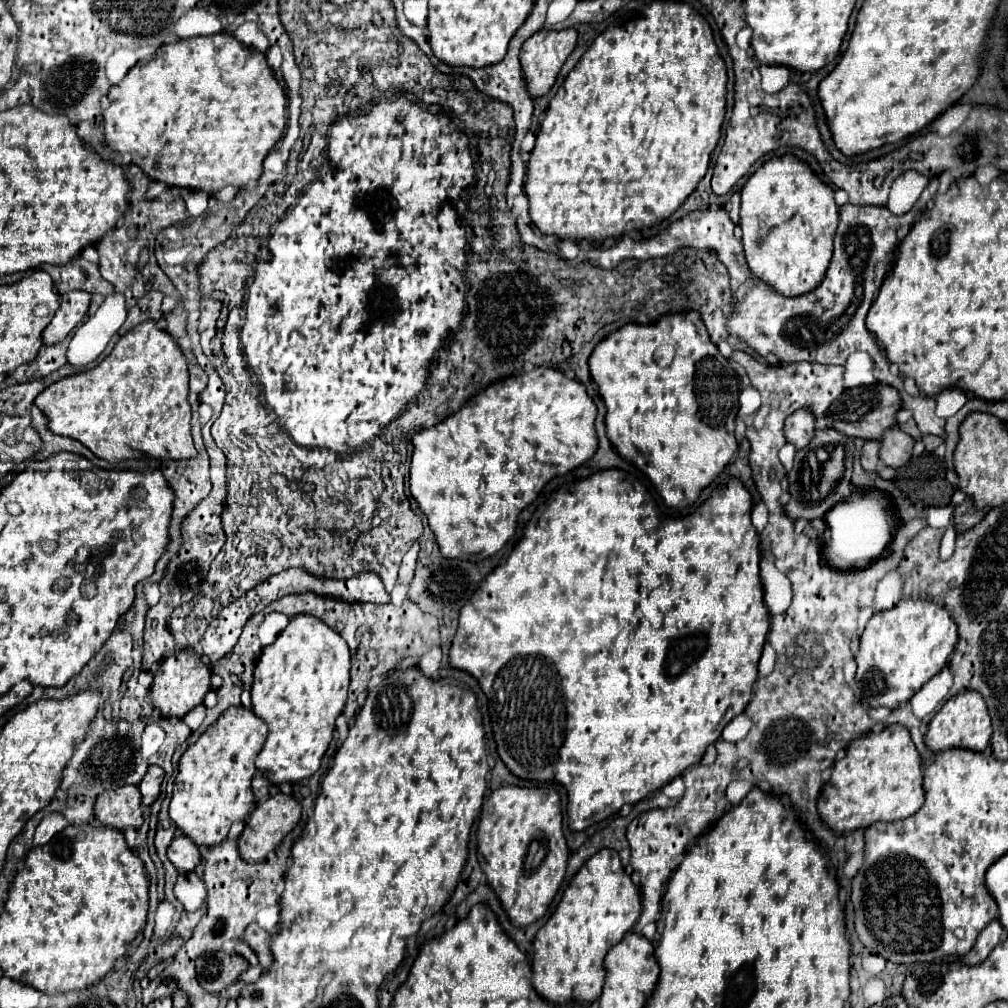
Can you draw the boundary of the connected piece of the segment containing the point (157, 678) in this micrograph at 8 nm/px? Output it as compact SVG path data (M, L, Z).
M176 650L158 666L154 674L152 706L158 708L164 718L168 716L182 718L188 710L204 702L204 696L208 690L210 690L210 670L202 662L200 654L196 654L194 650Z

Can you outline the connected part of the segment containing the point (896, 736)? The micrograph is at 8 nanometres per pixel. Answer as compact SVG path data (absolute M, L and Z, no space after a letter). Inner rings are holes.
M896 724L878 734L864 734L852 740L846 756L834 764L830 782L820 792L818 814L830 830L844 836L858 828L868 828L878 820L892 822L908 818L922 804L922 762L908 730Z

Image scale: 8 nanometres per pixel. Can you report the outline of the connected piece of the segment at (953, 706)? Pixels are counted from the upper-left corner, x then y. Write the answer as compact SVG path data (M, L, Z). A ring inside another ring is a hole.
M960 692L952 696L944 706L938 710L938 714L932 718L930 728L924 736L924 744L930 752L938 754L948 748L964 748L964 750L974 750L974 752L986 752L988 742L992 734L992 722L990 716L986 716L986 702L978 698L974 692Z

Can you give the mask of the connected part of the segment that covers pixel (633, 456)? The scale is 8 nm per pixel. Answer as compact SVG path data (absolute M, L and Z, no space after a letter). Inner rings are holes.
M670 314L670 318L662 318L662 322L656 322L654 326L626 324L594 348L588 364L608 408L606 432L616 452L650 478L666 506L676 510L692 506L700 492L716 480L738 450L734 438L740 390L738 376L712 344L700 314Z

